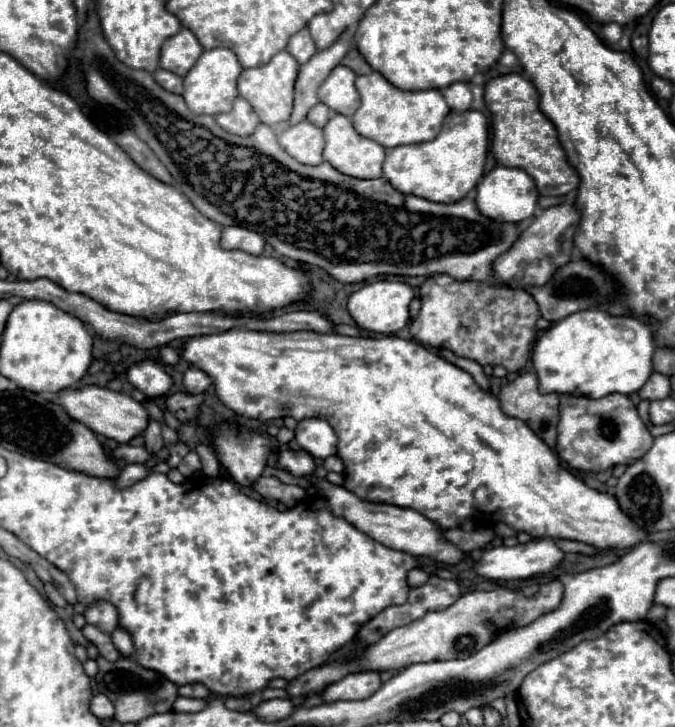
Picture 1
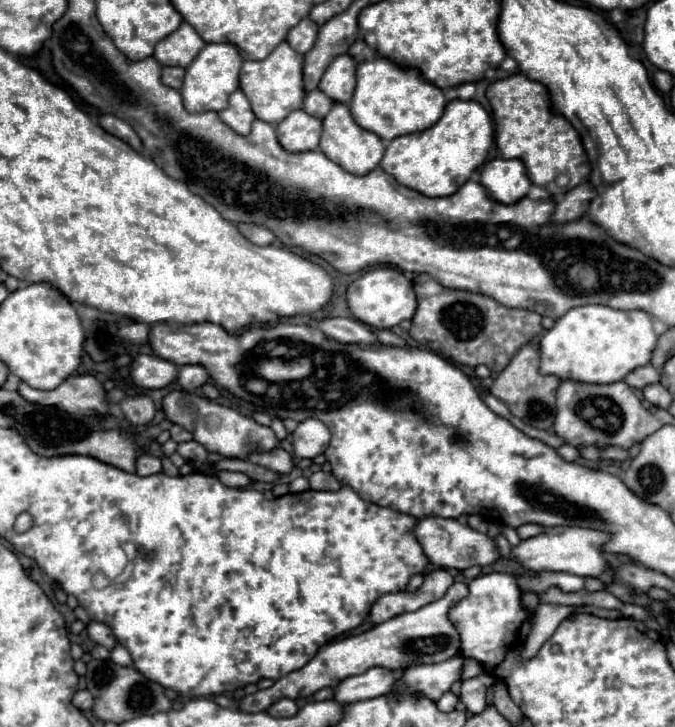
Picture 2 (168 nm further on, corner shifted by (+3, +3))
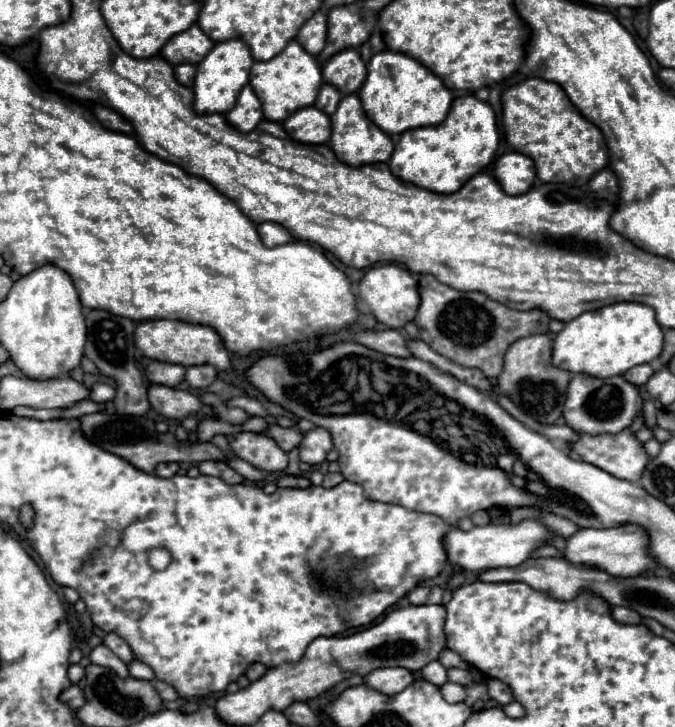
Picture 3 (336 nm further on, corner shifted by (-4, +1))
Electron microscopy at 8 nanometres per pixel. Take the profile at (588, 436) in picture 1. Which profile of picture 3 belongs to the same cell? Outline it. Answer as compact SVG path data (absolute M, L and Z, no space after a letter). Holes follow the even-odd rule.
M584 373L572 377L568 385L568 395L564 403L564 419L566 425L578 433L602 435L602 433L618 433L632 425L634 417L642 413L642 397L632 383L622 377L598 379Z

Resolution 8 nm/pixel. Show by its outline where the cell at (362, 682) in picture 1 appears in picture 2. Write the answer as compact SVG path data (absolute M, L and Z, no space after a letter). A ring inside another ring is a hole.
M373 667L361 675L353 675L343 679L335 687L335 701L339 703L355 703L355 701L365 701L373 697L387 695L389 689L393 687L393 673L383 667Z

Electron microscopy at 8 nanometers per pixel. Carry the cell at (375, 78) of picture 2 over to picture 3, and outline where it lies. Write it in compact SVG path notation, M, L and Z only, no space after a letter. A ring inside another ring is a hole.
M386 49L370 59L368 77L360 89L360 99L368 117L382 131L388 135L400 135L412 127L442 123L452 103L452 93L444 87L442 79L432 75L432 71L428 71L422 63L404 53Z

